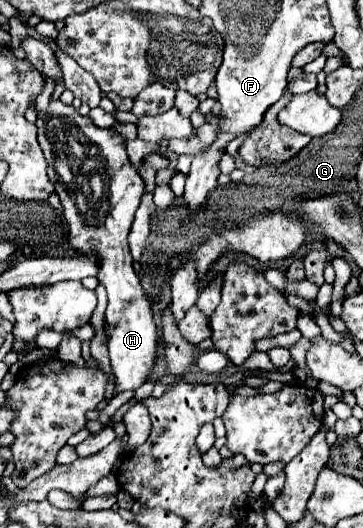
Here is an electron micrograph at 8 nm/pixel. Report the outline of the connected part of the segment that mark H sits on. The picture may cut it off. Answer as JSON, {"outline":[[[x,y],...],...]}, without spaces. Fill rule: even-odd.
{"outline":[[[49,99],[47,109],[37,111],[35,125],[39,131],[39,145],[49,165],[47,175],[55,185],[55,193],[63,205],[63,215],[69,223],[69,243],[77,251],[95,251],[101,257],[101,273],[97,279],[109,295],[105,319],[109,323],[109,357],[117,379],[117,393],[125,389],[139,389],[153,373],[159,347],[155,317],[151,313],[151,305],[145,303],[127,243],[145,183],[129,161],[125,137],[113,129],[95,127],[95,123],[89,117],[79,115],[73,105],[65,105],[61,99]],[[97,159],[105,161],[101,167],[103,189],[99,197],[95,197],[89,181],[89,177],[99,171],[95,165]],[[79,195],[83,195],[83,201],[77,201]]]}

